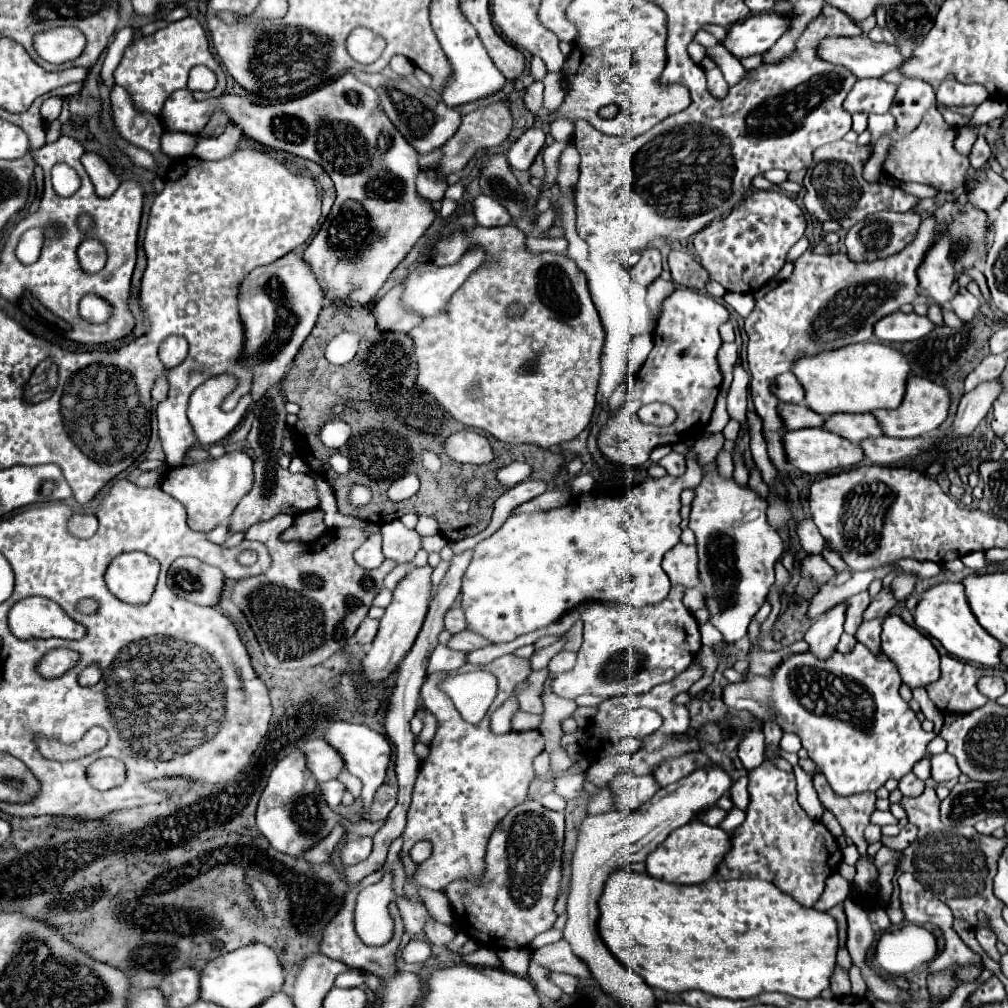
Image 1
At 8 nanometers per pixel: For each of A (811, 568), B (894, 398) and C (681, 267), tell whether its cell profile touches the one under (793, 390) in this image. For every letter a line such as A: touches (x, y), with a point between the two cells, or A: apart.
A: apart
B: touches (801, 384)
C: apart

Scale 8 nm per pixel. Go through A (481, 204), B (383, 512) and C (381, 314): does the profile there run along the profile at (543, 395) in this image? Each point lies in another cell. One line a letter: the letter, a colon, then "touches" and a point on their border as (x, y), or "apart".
A: touches (492, 226)
B: touches (427, 390)
C: touches (415, 326)

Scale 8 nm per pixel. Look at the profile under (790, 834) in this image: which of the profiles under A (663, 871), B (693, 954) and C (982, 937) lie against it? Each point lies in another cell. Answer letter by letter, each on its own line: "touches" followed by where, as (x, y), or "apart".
A: touches (725, 856)
B: touches (772, 884)
C: apart

